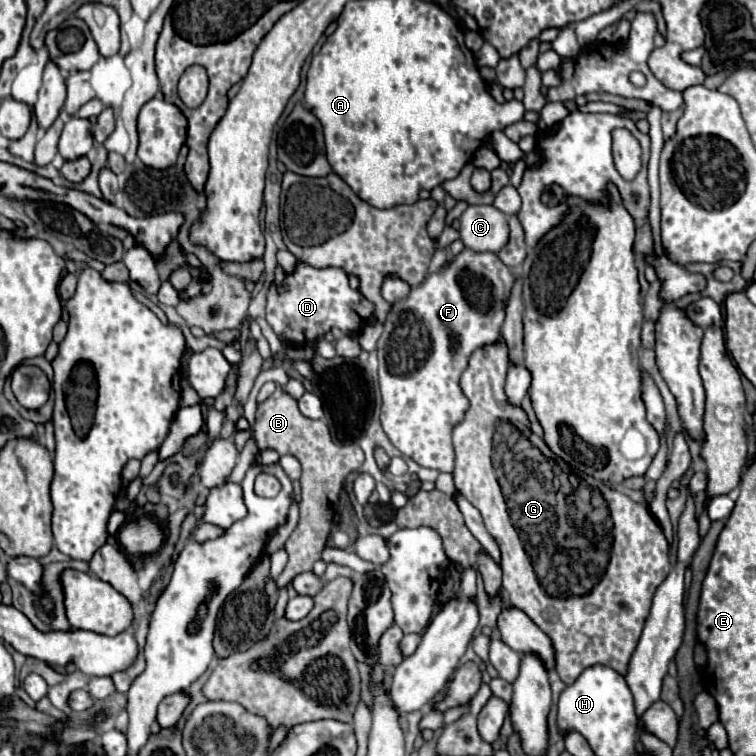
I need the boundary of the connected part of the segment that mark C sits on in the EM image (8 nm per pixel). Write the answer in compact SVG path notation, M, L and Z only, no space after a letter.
M470 205L460 215L460 239L472 251L498 253L508 243L506 215L494 205Z

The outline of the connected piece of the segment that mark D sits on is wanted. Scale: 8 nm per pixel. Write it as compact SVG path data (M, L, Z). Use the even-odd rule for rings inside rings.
M298 263L292 275L286 275L284 287L270 287L266 321L274 327L282 343L286 345L312 345L314 339L324 337L330 329L338 327L346 335L358 335L360 329L372 319L374 307L362 299L360 291L350 289L348 275L334 267L314 269L306 263Z

